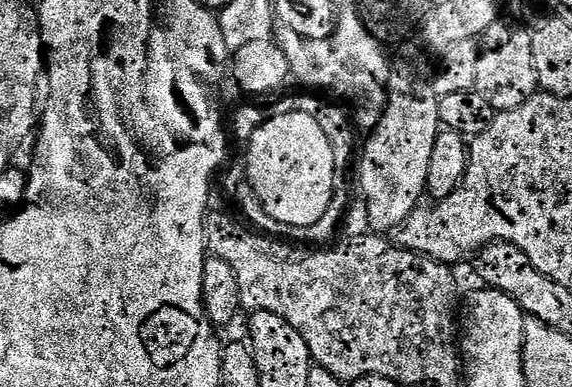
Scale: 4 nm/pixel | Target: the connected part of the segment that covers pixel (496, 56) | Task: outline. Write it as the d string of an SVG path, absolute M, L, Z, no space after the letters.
M497 21L480 39L481 51L476 63L475 88L484 97L488 97L488 101L492 101L495 112L516 109L540 91L534 56L534 37L525 26L522 27Z

